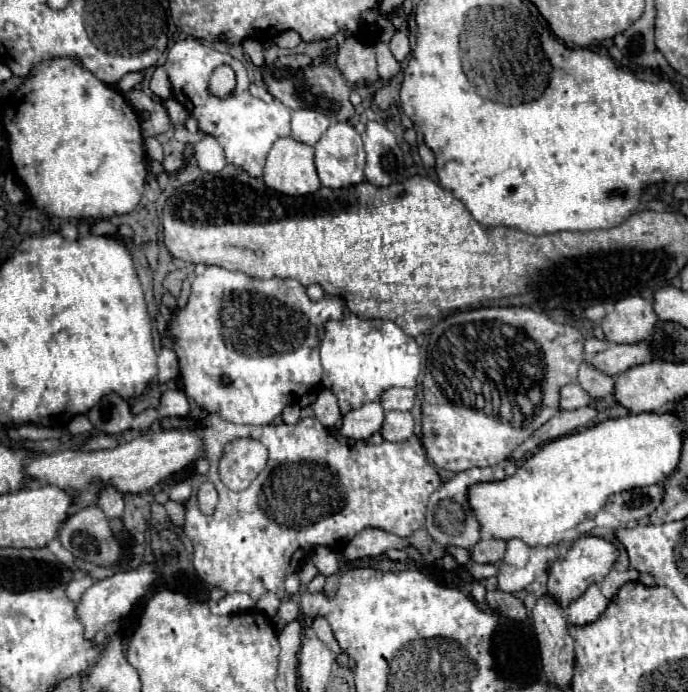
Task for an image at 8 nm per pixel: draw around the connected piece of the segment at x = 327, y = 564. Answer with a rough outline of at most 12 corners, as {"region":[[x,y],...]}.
{"region":[[323,546],[313,552],[315,568],[323,576],[341,570],[339,556]]}

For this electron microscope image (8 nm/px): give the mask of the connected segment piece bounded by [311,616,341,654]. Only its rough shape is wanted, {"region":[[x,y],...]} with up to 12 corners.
{"region":[[325,618],[313,620],[313,630],[335,654],[341,652]]}

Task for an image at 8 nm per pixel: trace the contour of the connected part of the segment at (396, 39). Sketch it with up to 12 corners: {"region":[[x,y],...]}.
{"region":[[395,32],[389,42],[395,60],[403,62],[409,54],[409,38]]}

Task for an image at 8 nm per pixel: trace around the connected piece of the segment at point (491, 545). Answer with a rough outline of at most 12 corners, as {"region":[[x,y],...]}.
{"region":[[481,538],[471,548],[471,560],[499,564],[505,540]]}

